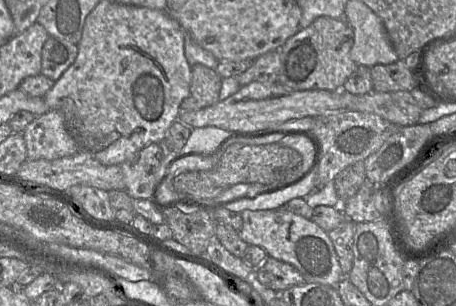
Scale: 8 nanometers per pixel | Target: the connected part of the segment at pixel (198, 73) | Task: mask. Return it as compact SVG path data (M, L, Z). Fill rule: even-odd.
M203 64L191 66L190 94L180 105L181 111L195 111L216 104L222 78L215 69Z

